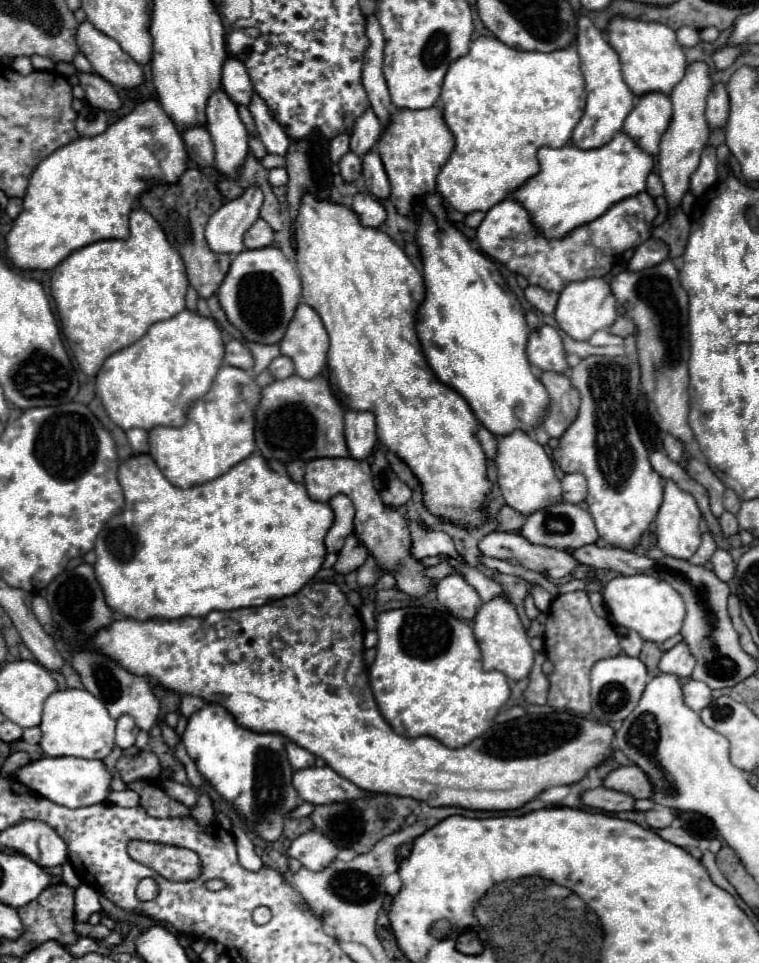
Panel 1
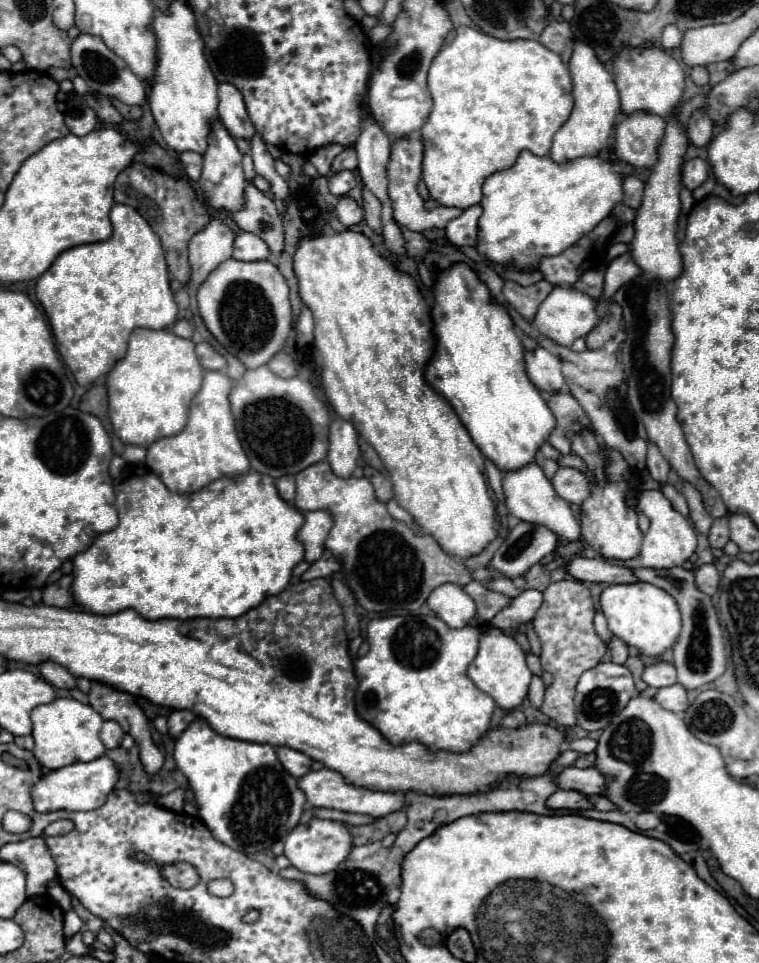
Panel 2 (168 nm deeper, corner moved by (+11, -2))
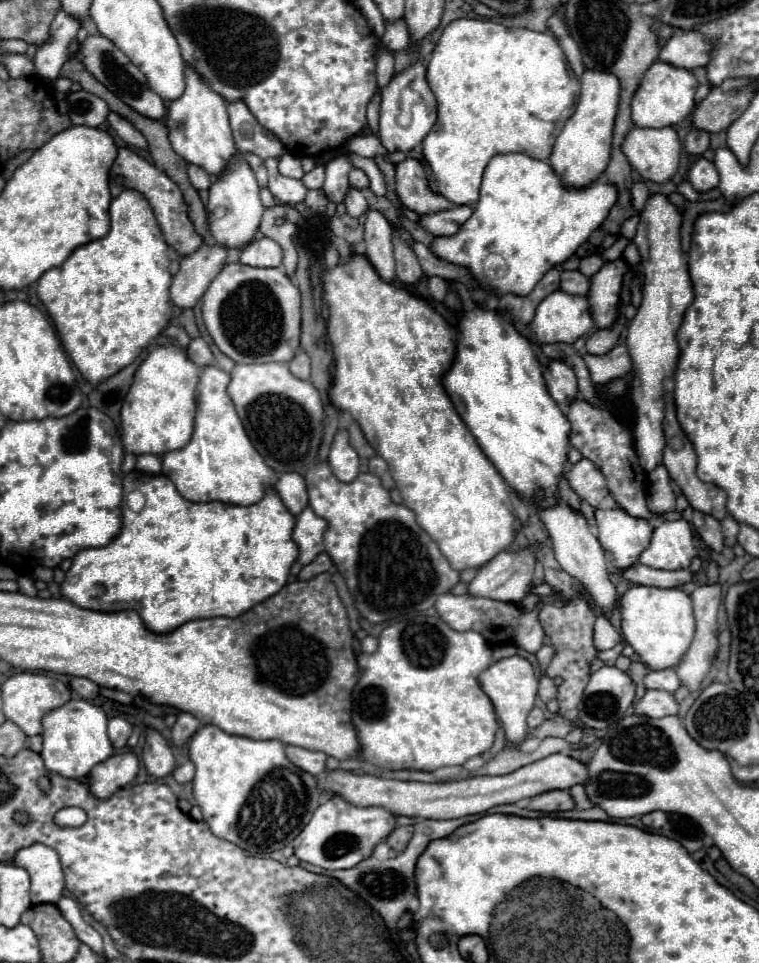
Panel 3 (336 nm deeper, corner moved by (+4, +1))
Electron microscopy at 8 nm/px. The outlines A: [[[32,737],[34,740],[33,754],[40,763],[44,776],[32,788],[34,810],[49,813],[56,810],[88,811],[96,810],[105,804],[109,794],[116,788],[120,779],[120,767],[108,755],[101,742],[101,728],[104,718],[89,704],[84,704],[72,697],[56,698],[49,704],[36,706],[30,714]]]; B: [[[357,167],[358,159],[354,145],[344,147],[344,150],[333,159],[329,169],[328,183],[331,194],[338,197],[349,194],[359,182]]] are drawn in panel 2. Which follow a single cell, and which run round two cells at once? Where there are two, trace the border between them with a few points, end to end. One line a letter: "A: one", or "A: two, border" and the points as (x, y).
A: two, border (105, 755), (89, 761), (75, 761), (58, 769), (45, 772)
B: two, border (355, 171), (342, 169), (328, 178)

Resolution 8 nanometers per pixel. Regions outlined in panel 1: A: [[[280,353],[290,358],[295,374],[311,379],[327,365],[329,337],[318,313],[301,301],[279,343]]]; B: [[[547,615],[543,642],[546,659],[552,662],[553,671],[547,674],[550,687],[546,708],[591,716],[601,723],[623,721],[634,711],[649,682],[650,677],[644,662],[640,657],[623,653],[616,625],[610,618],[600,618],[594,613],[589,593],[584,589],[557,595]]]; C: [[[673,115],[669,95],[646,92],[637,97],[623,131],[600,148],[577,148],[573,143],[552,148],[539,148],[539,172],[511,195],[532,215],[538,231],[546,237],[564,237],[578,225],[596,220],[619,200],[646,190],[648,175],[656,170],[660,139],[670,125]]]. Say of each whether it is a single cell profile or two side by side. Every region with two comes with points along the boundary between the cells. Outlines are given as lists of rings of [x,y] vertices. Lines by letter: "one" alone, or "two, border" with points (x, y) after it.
A: one
B: two, border (623, 653), (598, 659), (591, 666), (588, 674), (590, 680), (590, 715)
C: two, border (623, 131), (639, 145), (655, 158)

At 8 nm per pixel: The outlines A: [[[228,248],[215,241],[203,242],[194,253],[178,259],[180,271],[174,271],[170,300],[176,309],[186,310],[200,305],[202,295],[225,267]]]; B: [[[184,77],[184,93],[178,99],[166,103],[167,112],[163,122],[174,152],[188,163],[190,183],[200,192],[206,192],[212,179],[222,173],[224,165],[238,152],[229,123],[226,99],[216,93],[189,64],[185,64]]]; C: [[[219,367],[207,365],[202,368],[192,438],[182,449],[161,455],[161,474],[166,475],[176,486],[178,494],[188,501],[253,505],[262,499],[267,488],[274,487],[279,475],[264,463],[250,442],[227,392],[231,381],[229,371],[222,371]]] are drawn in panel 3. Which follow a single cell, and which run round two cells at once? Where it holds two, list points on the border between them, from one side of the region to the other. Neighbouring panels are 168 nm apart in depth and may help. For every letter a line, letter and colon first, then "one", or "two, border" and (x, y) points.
A: one
B: two, border (188, 164), (197, 164), (212, 178)
C: one

